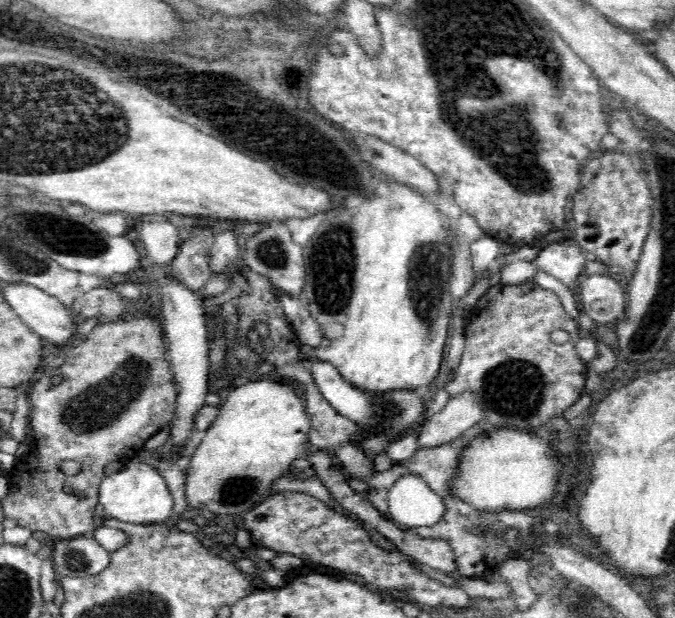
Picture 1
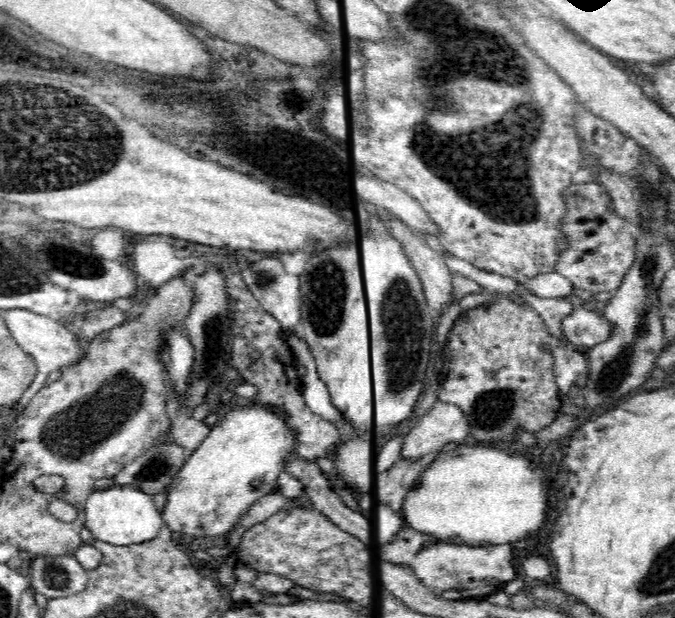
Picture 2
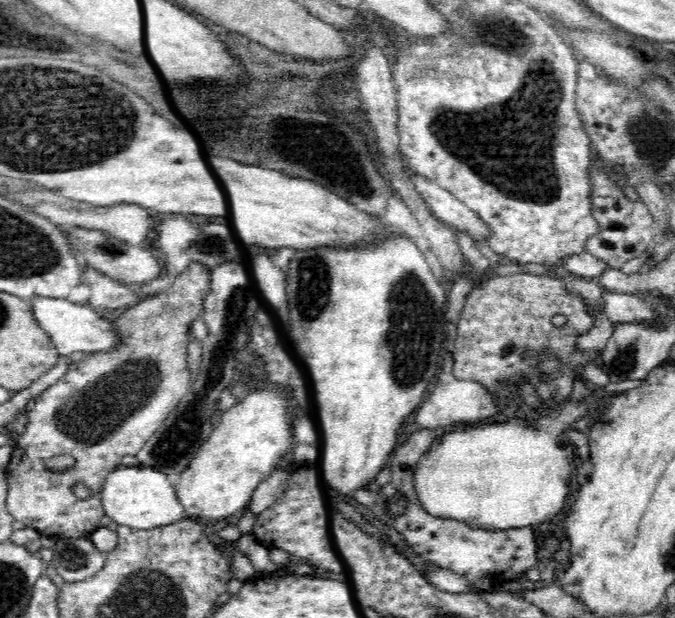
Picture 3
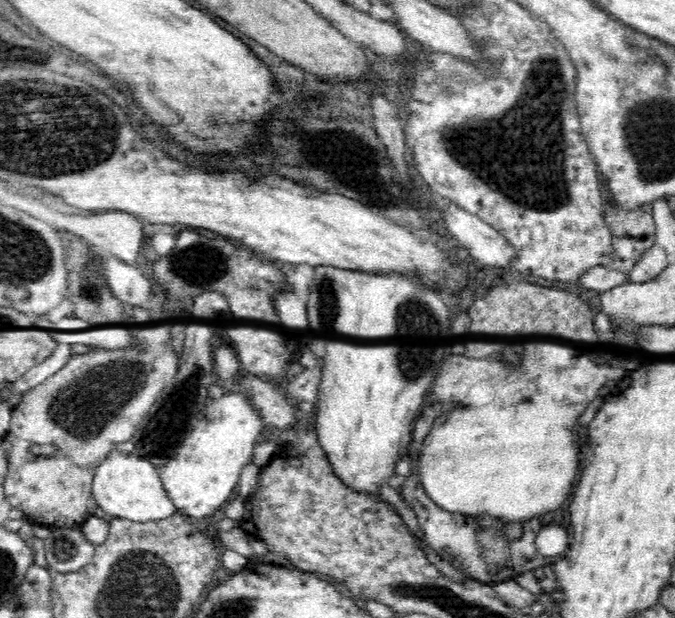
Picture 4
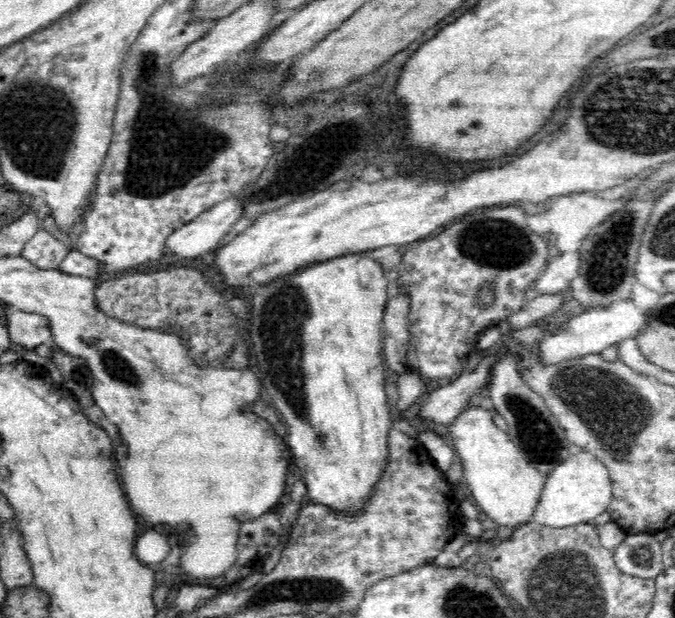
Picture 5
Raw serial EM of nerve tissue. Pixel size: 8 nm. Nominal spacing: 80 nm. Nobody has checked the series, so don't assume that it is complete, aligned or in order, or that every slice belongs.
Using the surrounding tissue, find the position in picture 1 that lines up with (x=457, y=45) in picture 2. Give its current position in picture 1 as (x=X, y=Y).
(x=479, y=21)

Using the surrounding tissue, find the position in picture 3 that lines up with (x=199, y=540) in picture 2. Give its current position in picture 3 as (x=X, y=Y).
(x=219, y=517)

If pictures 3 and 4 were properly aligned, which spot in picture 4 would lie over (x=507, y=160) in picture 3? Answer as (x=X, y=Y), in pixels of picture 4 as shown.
(x=513, y=166)

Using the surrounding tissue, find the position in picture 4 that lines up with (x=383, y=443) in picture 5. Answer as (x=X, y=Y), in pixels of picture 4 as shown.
(x=316, y=437)

